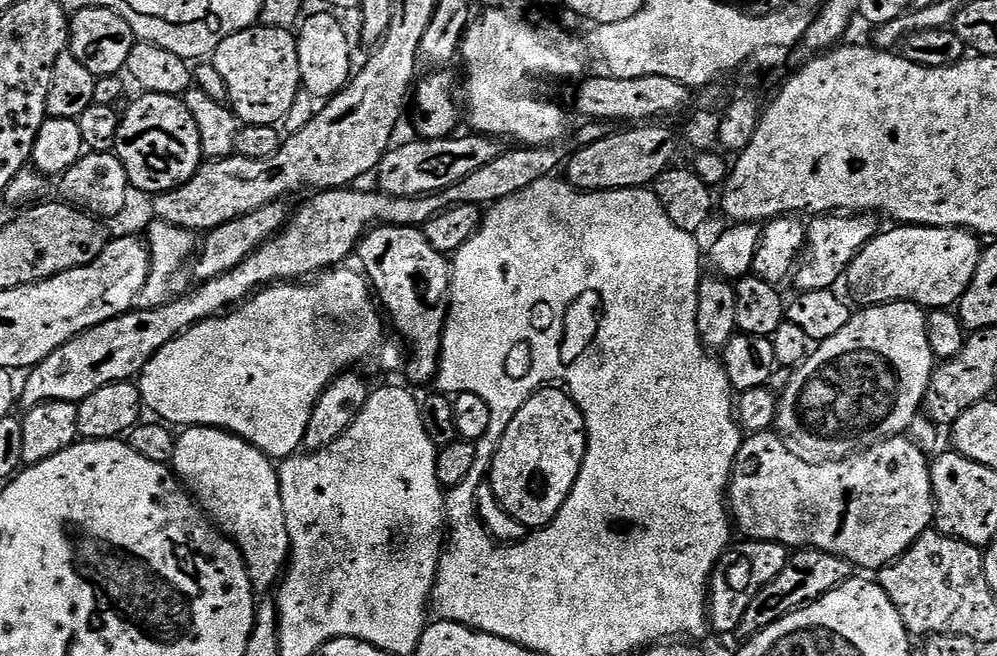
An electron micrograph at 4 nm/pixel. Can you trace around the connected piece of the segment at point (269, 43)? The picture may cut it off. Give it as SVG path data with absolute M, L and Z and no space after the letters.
M253 26L244 32L236 32L216 47L210 63L222 74L226 82L228 104L241 125L279 125L301 95L300 63L296 36L286 29Z

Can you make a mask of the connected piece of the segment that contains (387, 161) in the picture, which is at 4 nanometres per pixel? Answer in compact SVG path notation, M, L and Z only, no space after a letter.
M460 135L442 140L412 138L409 144L397 143L389 148L378 169L379 191L387 196L430 196L434 192L445 192L466 178L466 174L474 174L474 170L486 166L486 162L494 162L501 154L501 145L496 145L499 143L493 137Z

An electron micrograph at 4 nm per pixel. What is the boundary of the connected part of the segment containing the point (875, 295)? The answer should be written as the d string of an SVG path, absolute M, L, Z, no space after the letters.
M892 226L858 253L848 268L846 281L860 306L910 302L925 310L948 310L959 305L962 294L966 294L978 270L981 251L981 237L966 228Z

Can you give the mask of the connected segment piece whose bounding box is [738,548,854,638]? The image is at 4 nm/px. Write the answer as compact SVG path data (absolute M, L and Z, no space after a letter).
M817 548L796 550L791 553L778 578L774 578L766 587L752 599L750 606L746 606L746 614L742 614L742 622L738 629L739 635L751 638L766 630L774 622L778 622L783 616L789 616L805 604L824 596L830 590L834 590L839 584L844 584L853 579L853 565L847 564L842 558L832 554L820 552Z

